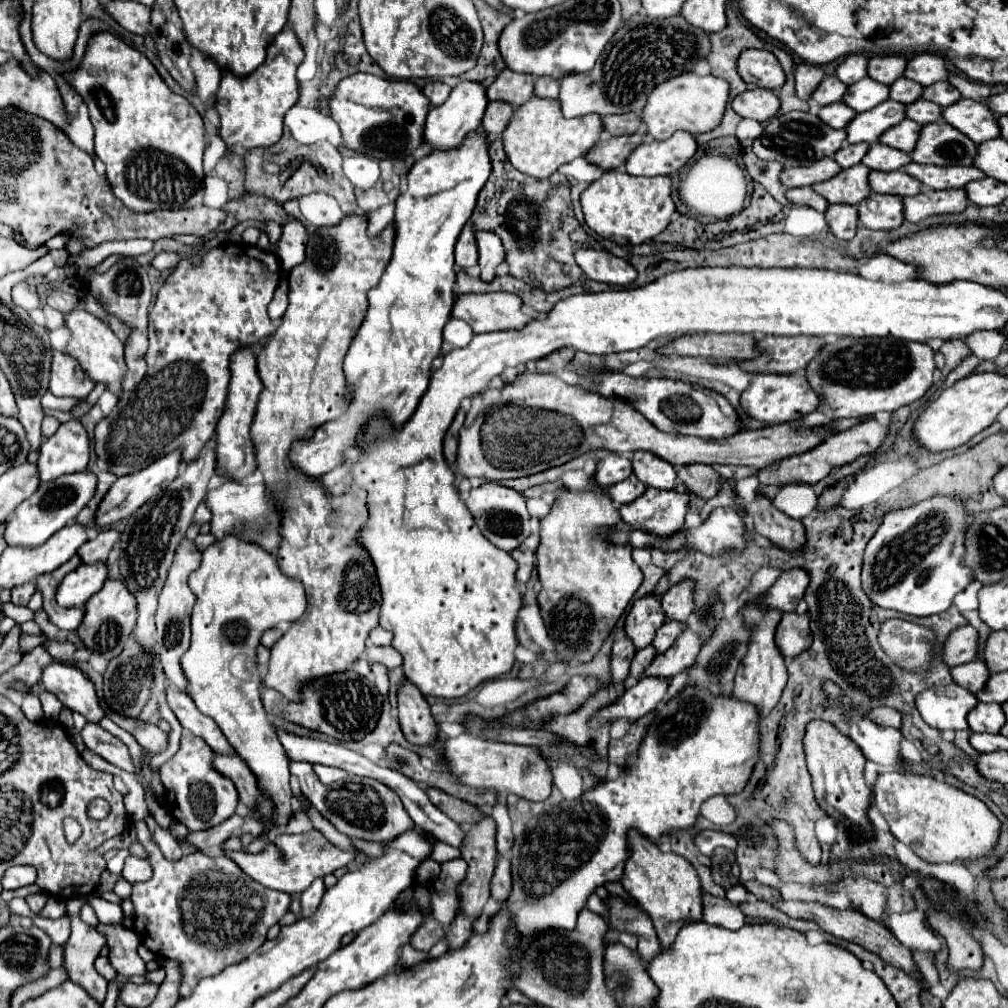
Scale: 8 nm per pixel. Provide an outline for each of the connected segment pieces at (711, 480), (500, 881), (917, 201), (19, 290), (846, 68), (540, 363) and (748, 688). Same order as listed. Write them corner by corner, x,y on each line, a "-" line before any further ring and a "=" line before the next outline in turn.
705,464
681,466
679,478
683,480
689,492
697,494
703,500
717,496
717,492
721,490
721,476
711,466
705,466
=
499,858
497,868
495,868
495,876
491,880
491,896
497,902
503,902
509,898
511,894
511,886
513,886
513,878
511,878
511,862
505,858
=
923,188
921,194
903,198
905,204
905,220
907,222
921,222
935,214
961,214
967,208
967,194
965,190
929,190
=
21,280
19,284
13,286
13,300
15,300
17,306
25,308
27,312
39,306
39,298
37,298
37,294
31,292
31,288
29,288
29,284
27,284
25,280
=
851,54
839,64
837,78
841,78
843,82
847,82
851,86
867,76
867,64
869,64
869,60
863,54
=
561,348
561,350
555,350
553,354
535,360
537,372
557,372
557,370
565,368
565,366
573,360
573,354
575,354
573,348
=
749,606
745,610
745,622
751,626
753,638
749,642
749,652
747,652
745,660
737,670
735,688
733,688
731,694
741,702
753,704
759,710
759,718
765,718
771,712
771,708
777,706
777,702
781,698
781,692
787,684
785,662
783,662
783,656
779,654
779,650
773,642
773,634
775,634
775,628
777,628
779,620
781,620
781,614
777,614
775,610
759,610
755,606

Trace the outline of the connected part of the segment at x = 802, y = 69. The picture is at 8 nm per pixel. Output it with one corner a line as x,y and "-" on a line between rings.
801,62
795,70
795,92
797,92
797,96
801,100
809,100
823,78
825,78
825,72
819,66

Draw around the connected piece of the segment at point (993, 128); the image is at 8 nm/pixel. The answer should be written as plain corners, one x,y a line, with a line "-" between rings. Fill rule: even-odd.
963,98
943,108
943,118
963,134
973,138
975,144
999,138
999,116
985,102

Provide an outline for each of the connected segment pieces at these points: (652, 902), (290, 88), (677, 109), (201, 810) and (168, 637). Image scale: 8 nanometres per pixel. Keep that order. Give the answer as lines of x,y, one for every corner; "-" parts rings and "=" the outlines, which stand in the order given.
629,830
629,858
625,862
625,870
621,876
621,884
625,892
637,900
637,904
649,914
653,920
655,932
663,948
671,946
679,928
685,922
701,920
701,884
693,866
675,852
661,852
655,842
639,834
637,830
=
291,30
279,32
267,46
265,62
245,78
237,78
231,72
221,72
221,86
215,96
215,110
221,116
219,136
225,142
227,150
233,152
235,146
243,150
251,148
269,148
281,138
283,116
297,104
299,84
295,78
297,64
301,64
305,52
=
687,72
663,82
663,86
657,86
651,92
647,106
641,112
641,118
647,124
647,134
653,136
655,140
667,140
677,130
685,130
691,134
715,130
723,120
725,106
729,102
729,92
731,92
729,82
713,74
699,76
699,74
=
185,732
181,736
179,752
161,766
161,782
165,786
167,808
175,820
183,822
193,832
207,830
227,820
231,814
237,812
239,806
239,794
233,782
213,768
213,760
215,752
211,750
211,746
207,746
203,738
=
183,538
175,550
175,560
169,568
169,576
167,582
159,594
159,606
157,606
157,614
155,614
155,622
157,622
157,648
161,654
161,662
163,662
163,670
167,674
167,678
177,684
181,690
187,688
187,680
183,678
183,670
179,666
179,658
187,652
189,648
189,620
191,620
191,610
195,604
195,596
191,592
191,588
187,586
187,576
191,574
191,570
195,570
199,566
199,558
201,552
197,550
195,542
191,542
189,538

